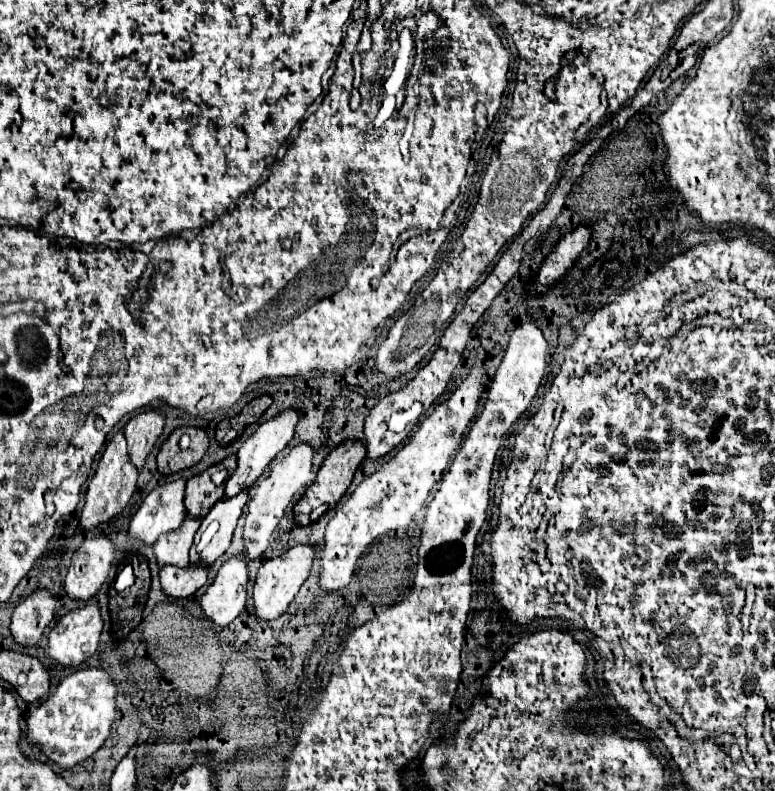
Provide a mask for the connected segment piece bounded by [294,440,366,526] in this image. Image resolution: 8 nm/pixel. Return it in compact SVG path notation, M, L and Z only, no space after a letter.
M344 442L344 444L340 444L338 448L334 448L332 452L330 452L330 456L324 460L324 464L322 464L322 468L318 470L318 478L316 478L316 482L306 490L306 494L300 498L300 502L294 506L294 524L296 526L308 526L310 524L310 520L308 520L308 516L310 516L310 512L314 510L314 508L318 508L318 506L322 506L322 504L328 504L330 508L334 508L336 504L338 504L338 500L346 494L346 490L348 490L348 486L350 486L350 482L352 482L352 478L354 478L354 472L356 472L356 468L360 466L360 462L366 458L366 446L362 444L362 442Z

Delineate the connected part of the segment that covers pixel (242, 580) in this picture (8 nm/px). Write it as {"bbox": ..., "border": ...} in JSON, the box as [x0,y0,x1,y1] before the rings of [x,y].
{"bbox":[200,556,248,626],"border":[[[244,556],[230,558],[218,570],[216,580],[200,598],[204,618],[216,626],[228,626],[246,606],[248,560]]]}

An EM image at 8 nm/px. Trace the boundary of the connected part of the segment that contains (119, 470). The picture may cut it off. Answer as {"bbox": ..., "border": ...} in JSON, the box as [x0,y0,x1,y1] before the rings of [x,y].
{"bbox":[80,432,138,532],"border":[[[118,432],[118,434],[114,434],[112,442],[108,442],[108,446],[104,450],[104,456],[98,462],[96,474],[88,484],[86,504],[84,504],[82,514],[80,514],[80,530],[88,532],[88,530],[94,530],[100,524],[110,522],[112,518],[116,518],[130,504],[130,498],[136,490],[136,478],[138,478],[138,470],[132,468],[132,462],[128,458],[124,432]]]}

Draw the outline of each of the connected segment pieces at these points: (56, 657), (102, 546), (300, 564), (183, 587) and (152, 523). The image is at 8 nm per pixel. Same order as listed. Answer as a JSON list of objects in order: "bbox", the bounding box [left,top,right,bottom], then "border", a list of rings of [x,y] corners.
[{"bbox":[48,602,102,668],"border":[[[88,602],[84,608],[74,610],[74,612],[60,618],[56,628],[48,636],[48,656],[56,664],[60,664],[62,668],[78,668],[96,654],[100,632],[102,632],[100,610],[98,610],[98,606],[94,602]]]},{"bbox":[64,536,114,600],"border":[[[108,536],[86,538],[72,556],[72,564],[64,582],[66,596],[72,600],[92,600],[110,574],[114,546]]]},{"bbox":[252,546,316,622],"border":[[[294,546],[286,554],[278,556],[278,558],[272,558],[272,560],[268,560],[260,566],[258,576],[256,576],[256,584],[254,584],[254,592],[252,592],[254,616],[260,622],[276,620],[286,612],[288,604],[294,600],[300,586],[306,582],[314,558],[316,558],[316,550],[312,546]]]},{"bbox":[160,566,208,600],"border":[[[166,566],[160,570],[160,588],[172,600],[186,600],[206,584],[206,576],[208,568],[204,566],[188,566],[184,570]]]},{"bbox":[130,480,186,546],"border":[[[174,480],[150,492],[130,522],[130,538],[150,546],[158,536],[180,528],[186,516],[184,486],[184,480]]]}]

